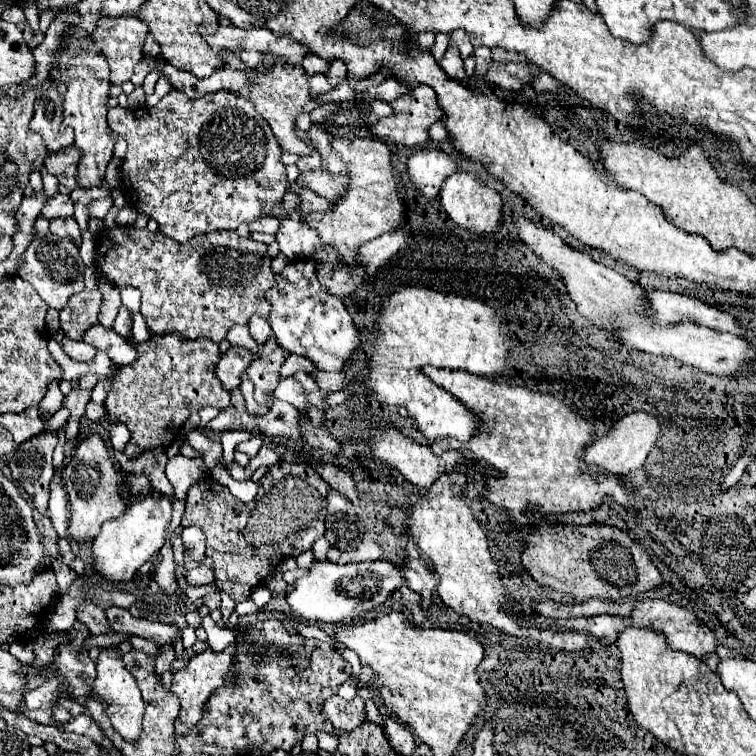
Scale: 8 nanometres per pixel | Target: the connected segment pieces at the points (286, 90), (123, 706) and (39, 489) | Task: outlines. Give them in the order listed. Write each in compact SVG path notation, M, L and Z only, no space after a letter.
M272 63L270 67L266 65L264 71L260 69L258 75L262 75L262 79L258 79L258 83L250 83L248 91L246 91L246 99L254 103L256 111L268 121L270 129L274 131L282 151L286 153L296 153L296 155L306 155L310 149L304 145L302 139L296 137L294 133L294 117L304 109L306 103L314 101L310 97L310 85L308 85L308 75L302 71L300 65L288 65L288 63Z
M112 647L100 651L96 667L98 667L98 677L92 687L94 697L98 697L100 701L106 703L106 713L108 713L108 719L110 719L114 731L118 731L118 735L126 741L136 741L142 733L142 715L144 715L144 701L142 701L136 679L132 677L130 671L126 671L120 651L112 649Z
M42 433L22 443L10 461L12 479L28 493L40 515L48 511L48 483L54 473L52 451L56 443L56 433Z

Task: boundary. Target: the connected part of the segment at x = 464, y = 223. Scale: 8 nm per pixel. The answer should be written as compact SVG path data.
M458 169L454 175L450 175L440 189L440 203L444 207L444 211L448 213L448 217L458 225L464 227L472 233L478 235L492 235L498 229L498 221L500 221L500 211L502 211L502 201L500 195L496 191L492 191L490 187L482 185L476 177L472 177L470 173Z

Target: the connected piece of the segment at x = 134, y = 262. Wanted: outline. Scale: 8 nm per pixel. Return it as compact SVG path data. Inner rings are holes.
M120 227L106 231L96 255L96 267L110 281L120 287L136 287L142 293L142 315L146 325L156 335L178 333L188 339L210 337L220 343L230 327L246 325L252 315L268 317L270 305L264 299L264 293L276 285L276 275L270 267L270 257L266 245L254 239L242 239L236 231L210 231L210 235L196 235L188 243L176 243L174 239L162 233L150 233L148 229Z

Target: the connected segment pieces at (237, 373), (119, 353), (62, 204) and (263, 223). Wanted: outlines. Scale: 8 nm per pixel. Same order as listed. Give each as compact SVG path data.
M230 347L226 353L222 353L218 363L214 365L214 375L220 379L226 391L232 391L240 385L242 373L250 365L250 361L252 361L252 353L248 349Z
M92 325L84 335L84 343L90 343L98 351L104 351L114 365L130 365L136 361L138 353L134 347L126 343L114 329L106 329L102 325Z
M54 195L52 199L48 199L48 203L44 205L44 209L40 211L42 217L46 219L54 219L54 217L72 217L74 215L74 203L68 195Z
M262 217L258 223L256 223L256 229L258 231L264 231L264 233L276 233L280 227L280 221L276 217Z

